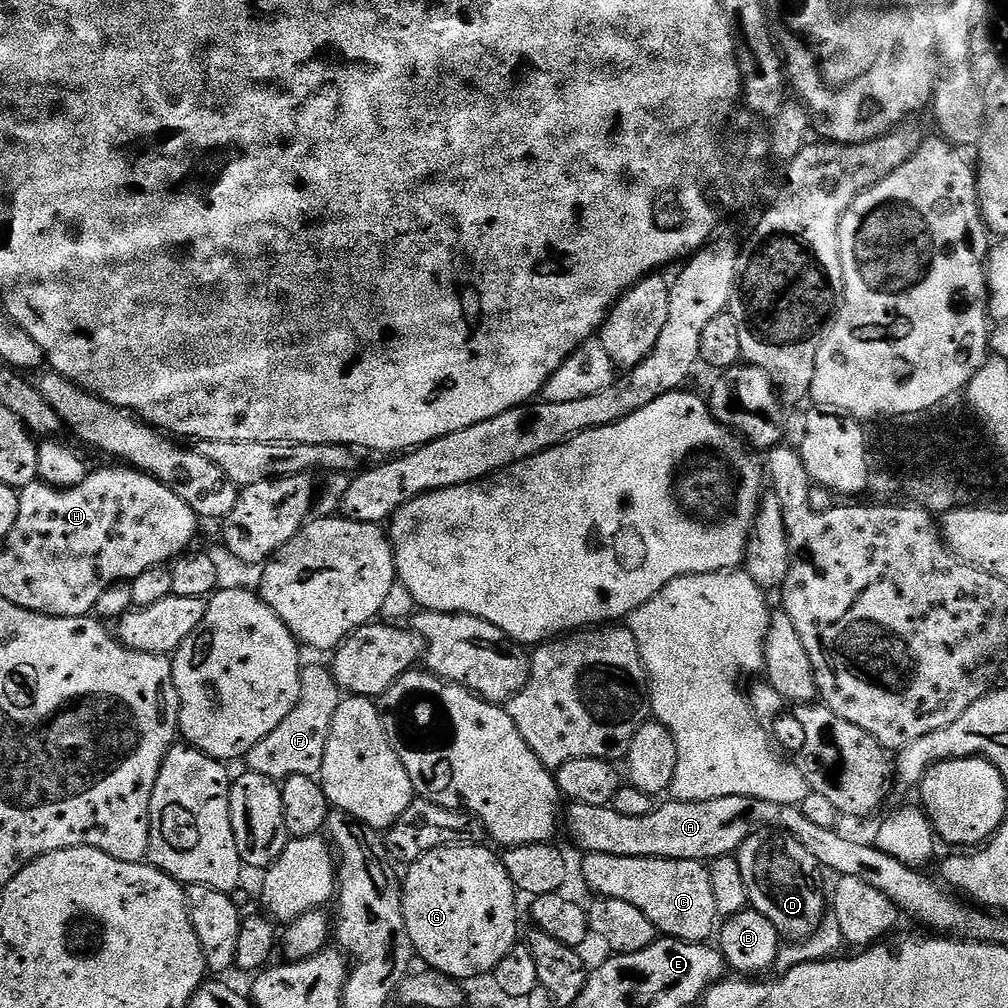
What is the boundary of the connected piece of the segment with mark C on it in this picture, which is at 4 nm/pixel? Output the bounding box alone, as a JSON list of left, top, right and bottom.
[584,852,718,942]

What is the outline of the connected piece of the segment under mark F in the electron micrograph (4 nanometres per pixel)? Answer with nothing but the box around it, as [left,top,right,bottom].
[247,664,342,782]

